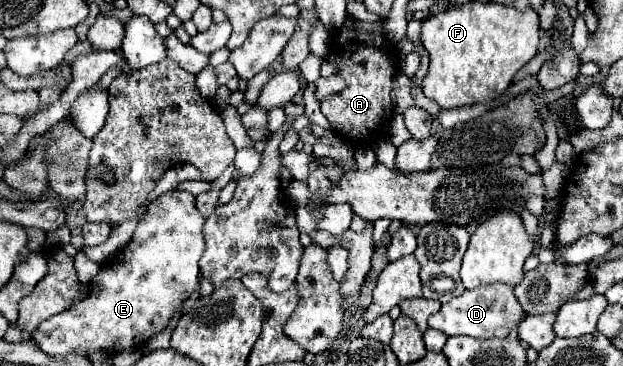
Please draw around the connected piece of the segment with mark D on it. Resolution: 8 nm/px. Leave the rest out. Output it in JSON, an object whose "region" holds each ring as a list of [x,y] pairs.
{"region":[[[506,284],[480,286],[478,290],[466,290],[458,298],[442,304],[442,308],[428,320],[428,326],[444,332],[446,336],[472,336],[478,340],[506,338],[510,330],[522,320],[522,306],[514,296],[514,288]]]}

